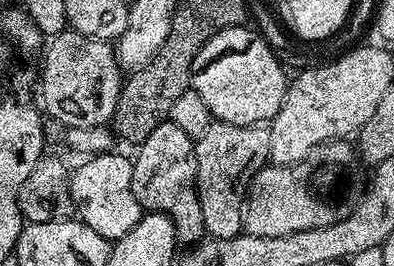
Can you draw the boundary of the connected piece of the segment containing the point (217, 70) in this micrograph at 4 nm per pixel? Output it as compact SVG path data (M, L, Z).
M254 27L222 28L201 46L191 67L190 91L201 94L212 117L224 124L249 126L270 122L281 110L289 76L279 65L276 49Z

